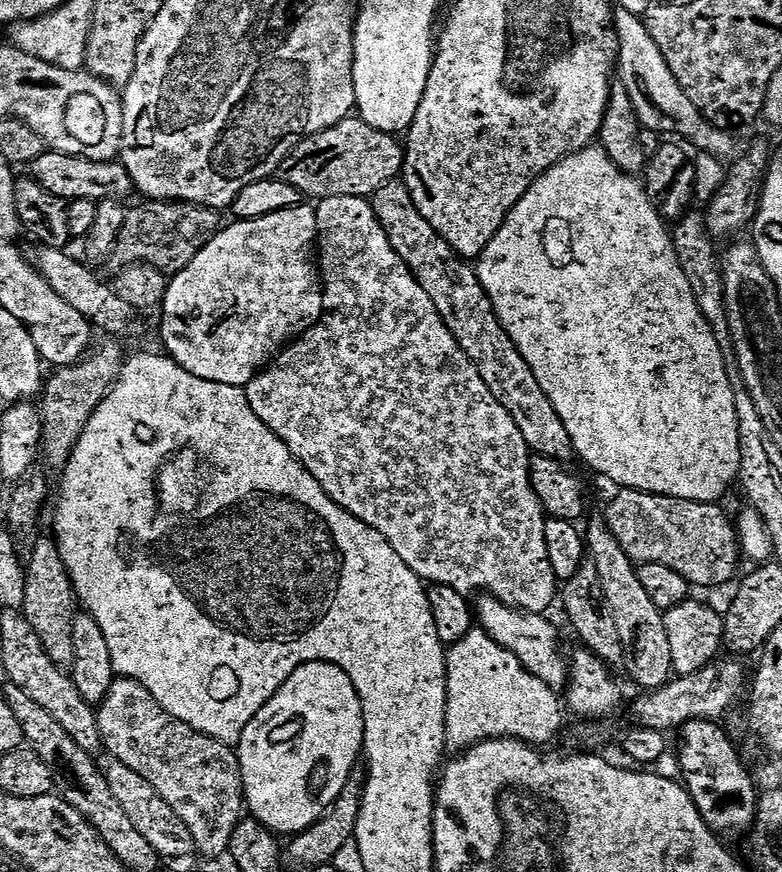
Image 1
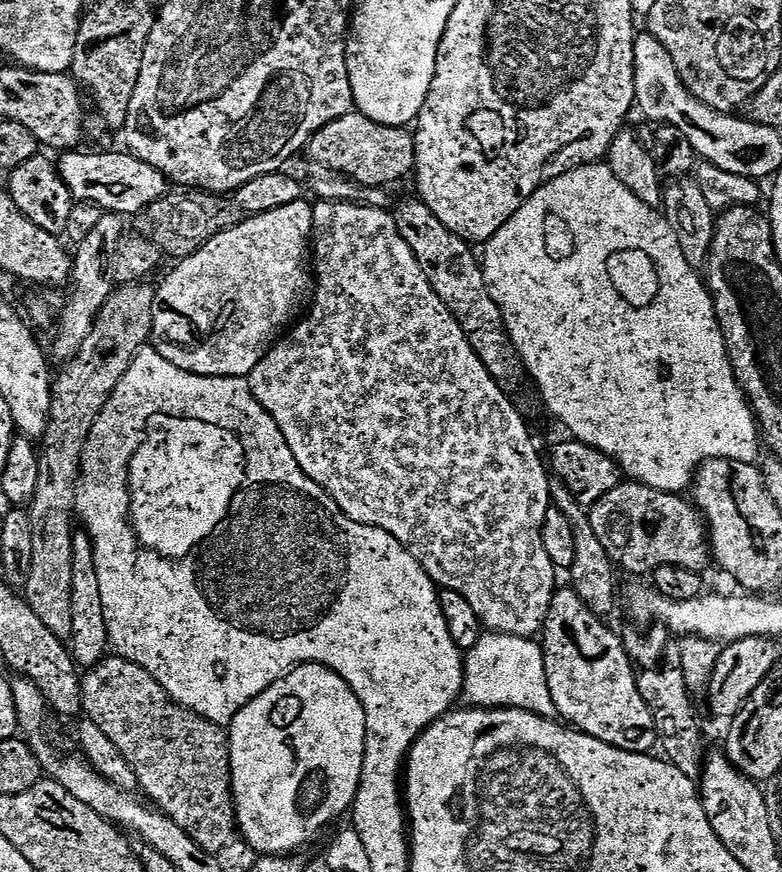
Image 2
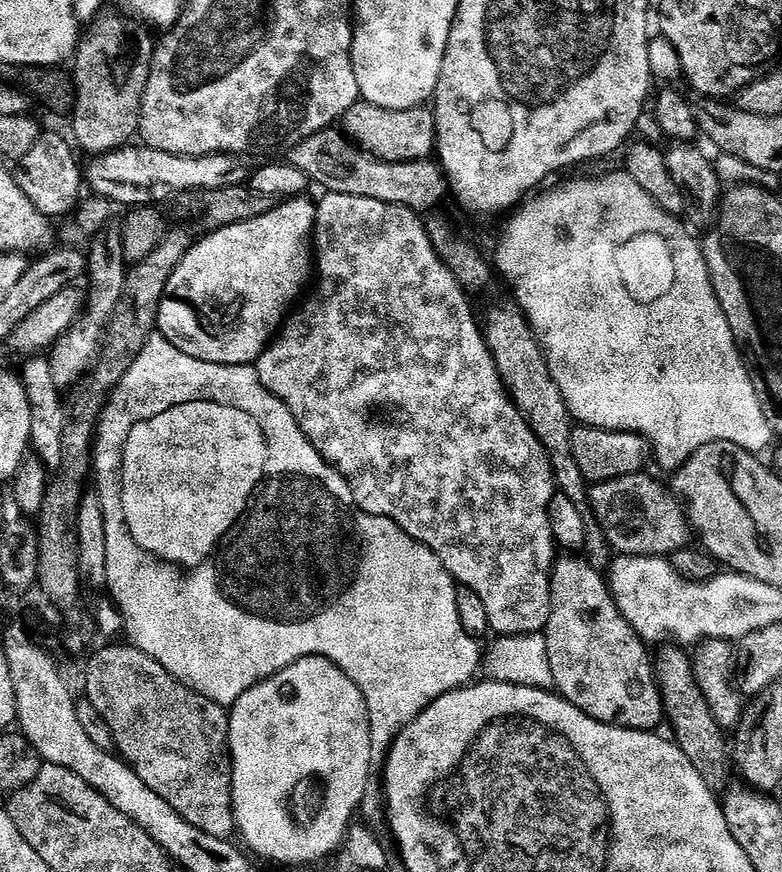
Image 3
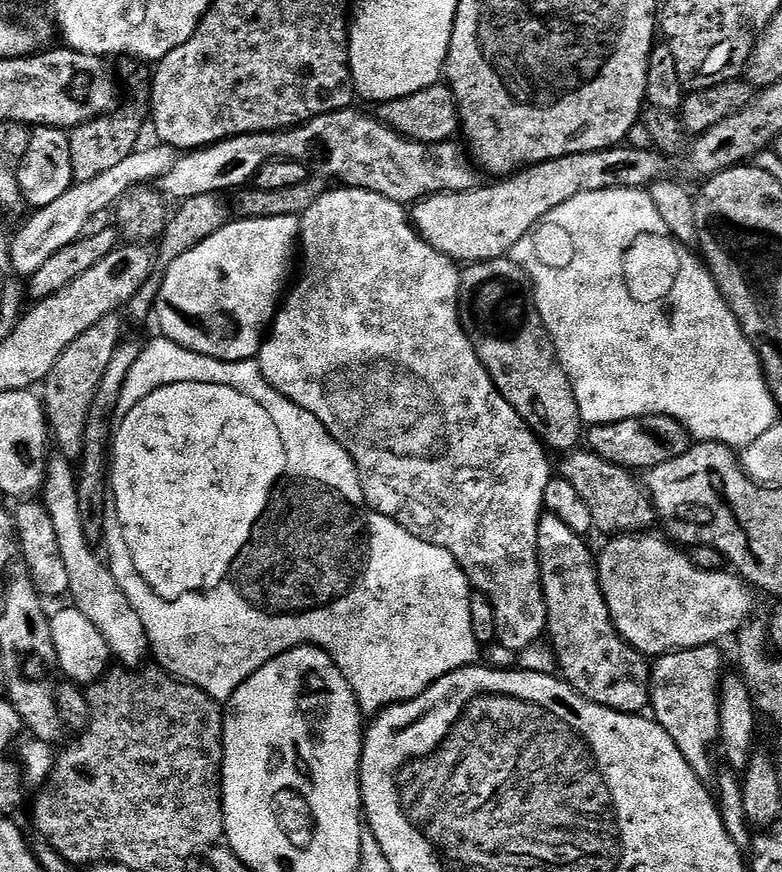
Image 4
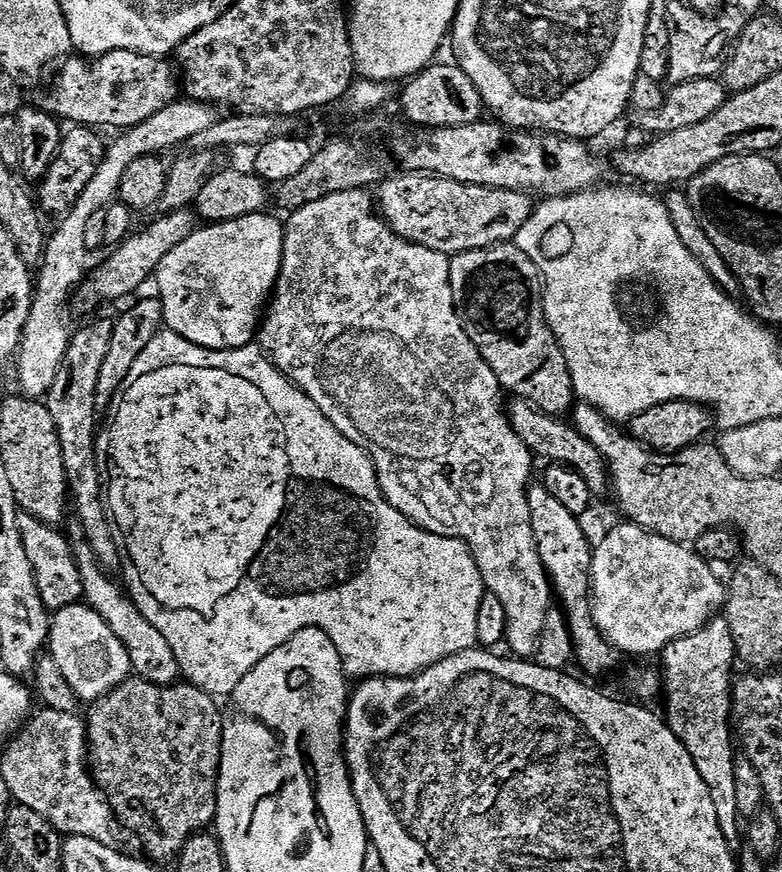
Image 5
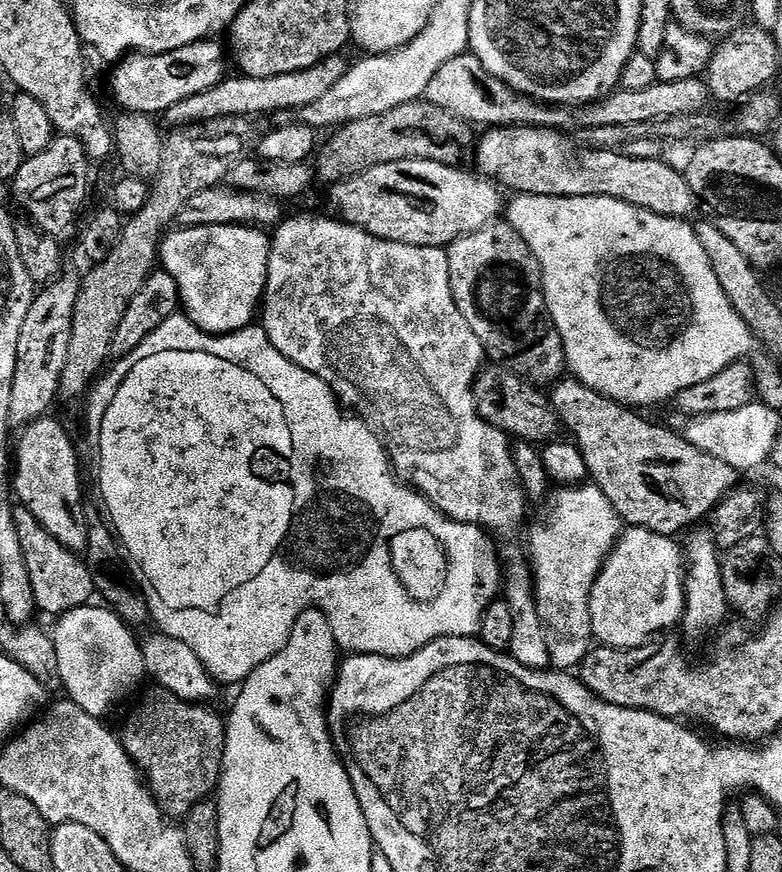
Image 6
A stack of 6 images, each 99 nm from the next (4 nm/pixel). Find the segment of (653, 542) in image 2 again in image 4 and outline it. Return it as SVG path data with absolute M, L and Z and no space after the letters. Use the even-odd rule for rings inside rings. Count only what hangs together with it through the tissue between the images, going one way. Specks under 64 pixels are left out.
M573 450L563 457L564 465L559 465L558 472L563 479L578 490L578 494L590 506L592 527L598 533L605 532L605 537L615 538L629 534L644 534L652 523L657 523L656 508L647 491L635 480L627 468L620 468L602 459L598 454L587 450Z

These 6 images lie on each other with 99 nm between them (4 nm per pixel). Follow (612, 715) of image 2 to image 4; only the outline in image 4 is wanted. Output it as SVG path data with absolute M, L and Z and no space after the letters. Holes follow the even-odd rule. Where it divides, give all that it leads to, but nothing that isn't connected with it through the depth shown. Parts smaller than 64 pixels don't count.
M544 512L538 522L538 562L540 563L540 585L548 611L547 635L552 635L550 647L556 654L558 672L568 681L574 691L590 702L613 708L619 712L640 714L650 704L650 664L644 653L636 651L619 632L608 609L604 591L600 588L598 560L588 549L589 541L574 534L570 526L564 525L554 514Z

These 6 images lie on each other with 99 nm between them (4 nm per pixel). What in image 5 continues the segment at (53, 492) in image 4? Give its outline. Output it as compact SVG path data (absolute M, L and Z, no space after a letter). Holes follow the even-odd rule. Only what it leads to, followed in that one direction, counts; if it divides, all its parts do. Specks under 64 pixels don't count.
M78 522L69 523L66 535L71 543L72 552L76 556L76 565L82 574L84 586L83 603L93 608L106 622L132 658L133 673L139 679L149 680L155 684L175 684L181 679L182 669L170 642L162 636L162 630L154 630L150 622L138 610L138 606L132 600L131 595L123 587L115 584L113 577L105 572L104 567L98 562L94 550L89 546L88 539L84 537L84 530Z

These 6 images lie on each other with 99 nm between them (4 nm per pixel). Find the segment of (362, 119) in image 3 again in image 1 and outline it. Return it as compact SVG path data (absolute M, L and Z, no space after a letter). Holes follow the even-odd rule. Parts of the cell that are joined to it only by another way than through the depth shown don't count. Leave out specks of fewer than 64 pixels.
M349 118L328 128L317 136L310 136L302 141L291 152L282 165L282 179L285 183L297 189L301 197L311 198L319 202L326 198L339 196L362 196L371 198L375 192L382 190L391 180L397 179L404 171L405 149L395 135L374 130L365 120Z

